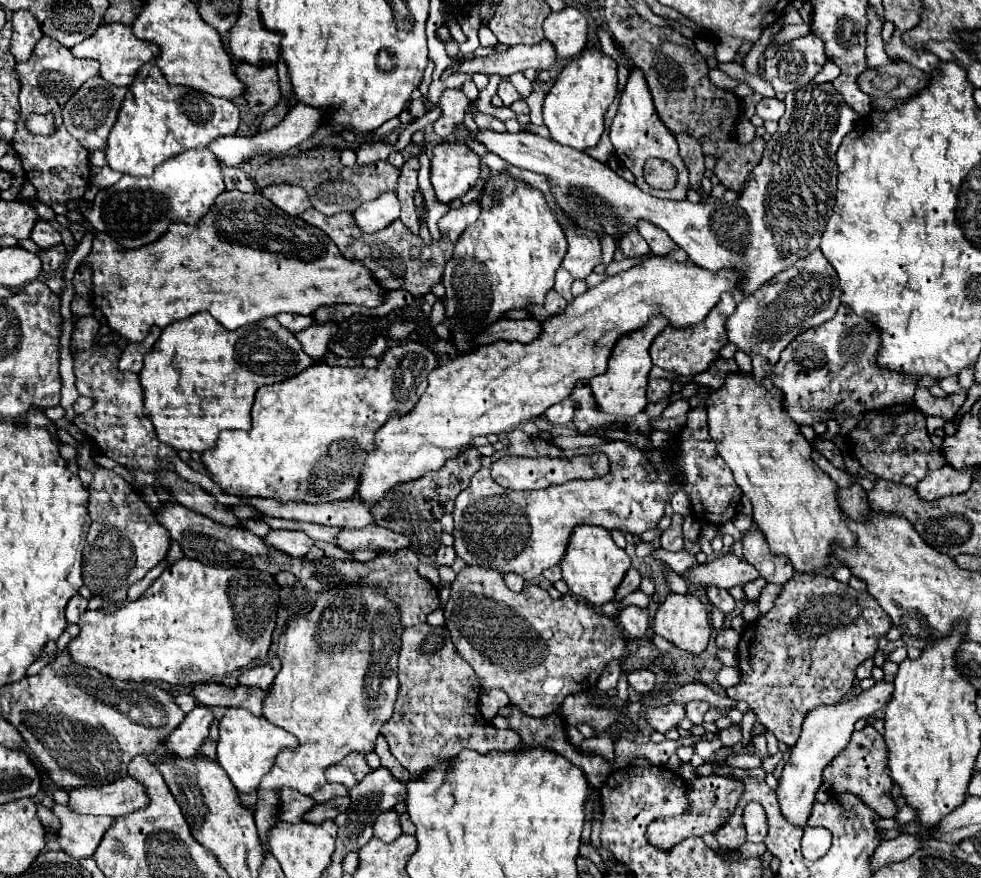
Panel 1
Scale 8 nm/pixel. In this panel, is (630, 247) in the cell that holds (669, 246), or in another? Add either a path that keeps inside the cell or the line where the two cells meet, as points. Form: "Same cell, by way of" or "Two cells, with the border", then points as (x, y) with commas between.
Two cells, with the border (636, 231), (639, 231), (639, 234), (647, 241), (647, 244), (649, 244), (650, 253)

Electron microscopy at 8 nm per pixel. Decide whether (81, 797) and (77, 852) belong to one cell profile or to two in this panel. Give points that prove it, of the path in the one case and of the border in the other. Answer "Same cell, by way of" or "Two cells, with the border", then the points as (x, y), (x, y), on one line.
Two cells, with the border (68, 806), (73, 812), (78, 812), (79, 814), (105, 815), (111, 816), (111, 818), (114, 819)

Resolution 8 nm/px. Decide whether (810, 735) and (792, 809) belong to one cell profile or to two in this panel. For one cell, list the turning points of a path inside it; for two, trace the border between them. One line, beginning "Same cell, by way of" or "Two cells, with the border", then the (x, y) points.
Same cell, by way of (815, 748), (793, 805)

